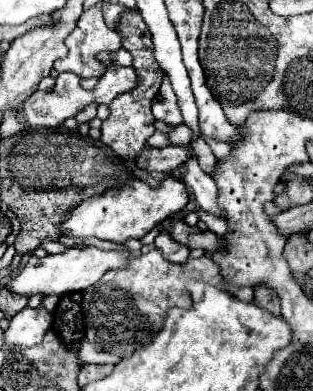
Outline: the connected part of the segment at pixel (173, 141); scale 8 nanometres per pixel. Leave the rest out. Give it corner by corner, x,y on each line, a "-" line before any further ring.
156,121
154,127
156,127
158,131
162,131
162,133
168,135
170,145
186,147
186,143
190,143
190,135
192,135
192,131
190,131
186,125
176,125
176,127
172,127
172,125
164,123
164,121

